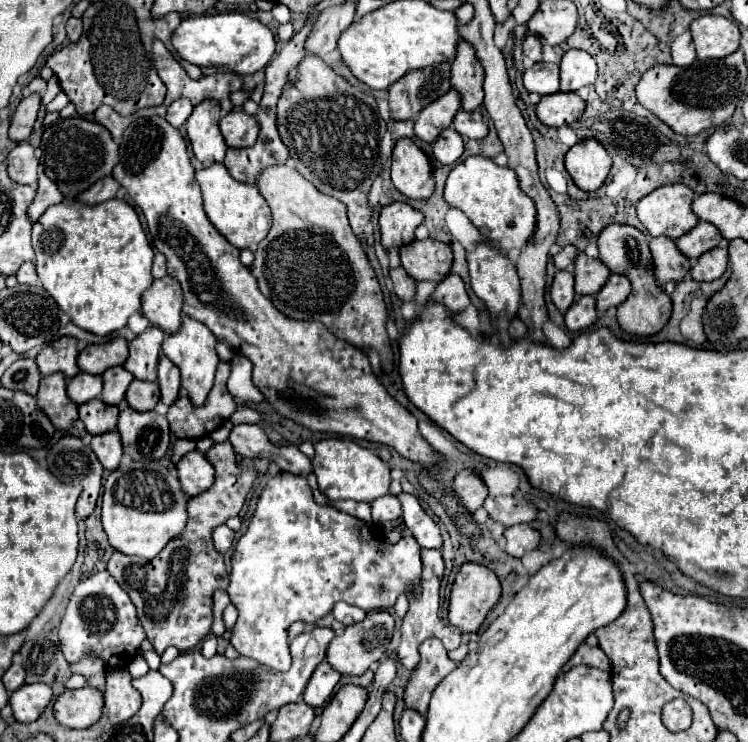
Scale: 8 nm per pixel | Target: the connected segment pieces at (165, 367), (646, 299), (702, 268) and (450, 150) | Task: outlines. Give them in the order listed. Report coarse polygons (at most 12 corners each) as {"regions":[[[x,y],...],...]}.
{"regions":[[[161,356],[157,384],[161,402],[171,406],[179,398],[179,370]],[[611,224],[599,260],[631,282],[617,306],[621,330],[643,338],[671,316],[671,298],[653,282],[647,236]],[[725,246],[705,252],[691,266],[693,280],[721,278]],[[447,128],[433,142],[441,164],[455,164],[463,154],[463,138]]]}

